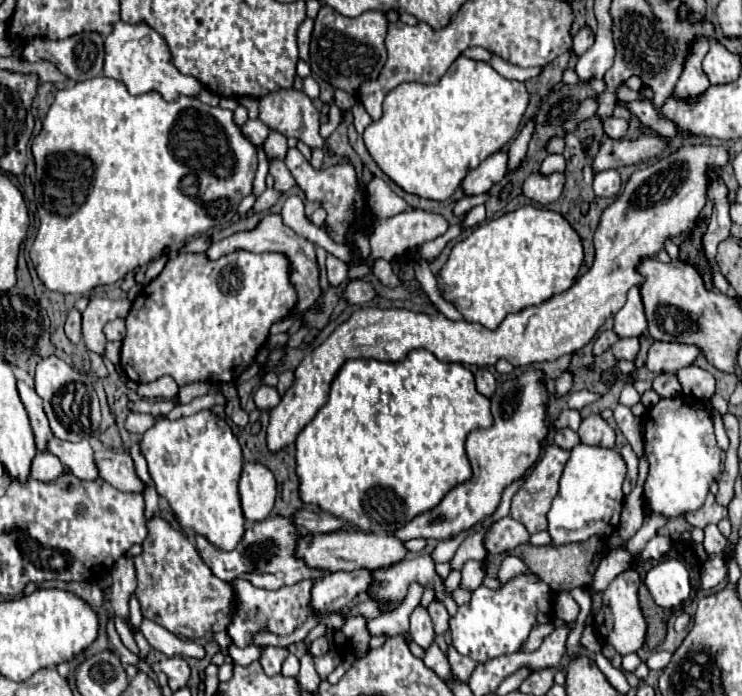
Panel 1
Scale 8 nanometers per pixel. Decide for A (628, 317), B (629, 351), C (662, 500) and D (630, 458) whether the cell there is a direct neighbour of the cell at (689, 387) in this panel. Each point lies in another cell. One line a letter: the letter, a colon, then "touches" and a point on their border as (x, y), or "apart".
A: apart
B: apart
C: touches (692, 398)
D: apart

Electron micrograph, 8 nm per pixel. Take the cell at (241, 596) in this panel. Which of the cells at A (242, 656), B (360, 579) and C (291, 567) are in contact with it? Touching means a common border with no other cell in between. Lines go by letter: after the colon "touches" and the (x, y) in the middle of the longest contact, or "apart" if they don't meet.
A: touches (241, 647)
B: touches (310, 598)
C: touches (269, 589)

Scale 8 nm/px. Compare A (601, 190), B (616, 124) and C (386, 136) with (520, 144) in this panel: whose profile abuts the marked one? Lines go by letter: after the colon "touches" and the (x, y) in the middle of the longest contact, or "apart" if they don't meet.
A: apart
B: apart
C: touches (514, 136)

